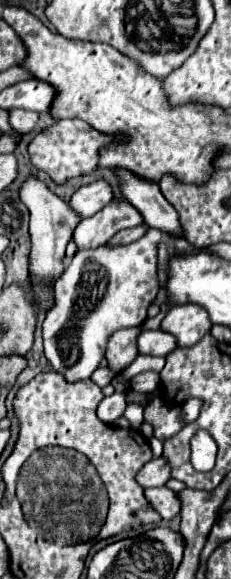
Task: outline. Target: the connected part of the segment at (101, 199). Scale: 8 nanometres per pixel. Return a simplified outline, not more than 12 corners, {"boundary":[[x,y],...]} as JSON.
{"boundary":[[106,181],[80,187],[70,209],[80,219],[92,217],[112,201]]}

